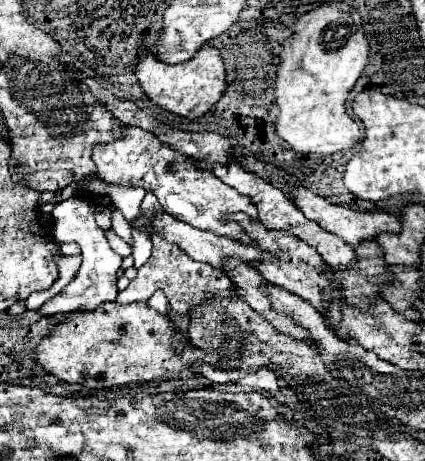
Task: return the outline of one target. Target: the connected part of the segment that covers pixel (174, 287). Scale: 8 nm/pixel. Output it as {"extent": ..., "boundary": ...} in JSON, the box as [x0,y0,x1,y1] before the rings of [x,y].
{"extent":[116,234,234,314],"boundary":[[[152,234],[152,244],[154,244],[152,256],[138,270],[138,276],[130,282],[130,286],[126,290],[118,292],[118,298],[116,298],[118,304],[146,302],[156,290],[162,290],[174,312],[188,314],[196,304],[204,304],[208,298],[232,298],[234,296],[232,282],[222,270],[206,266],[202,262],[194,262],[178,246],[166,242],[158,234]]]}

